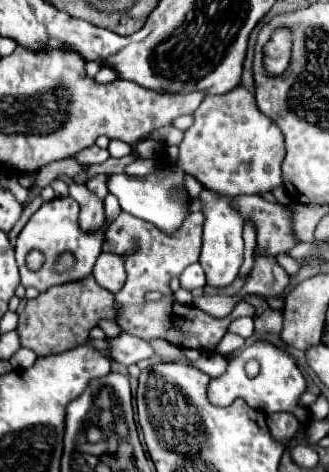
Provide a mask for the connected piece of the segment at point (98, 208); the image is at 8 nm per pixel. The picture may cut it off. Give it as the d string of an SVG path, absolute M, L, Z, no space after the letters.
M60 175L64 183L68 183L69 195L80 203L80 227L86 233L94 233L104 223L104 201L96 197L84 183L76 183L68 175Z

